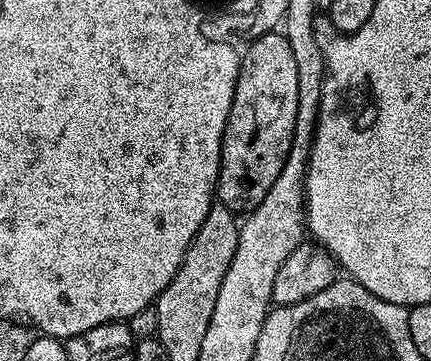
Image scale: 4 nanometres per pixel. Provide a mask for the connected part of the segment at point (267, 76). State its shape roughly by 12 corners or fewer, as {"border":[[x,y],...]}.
{"border":[[284,33],[240,55],[216,201],[238,216],[283,172],[299,108]]}

